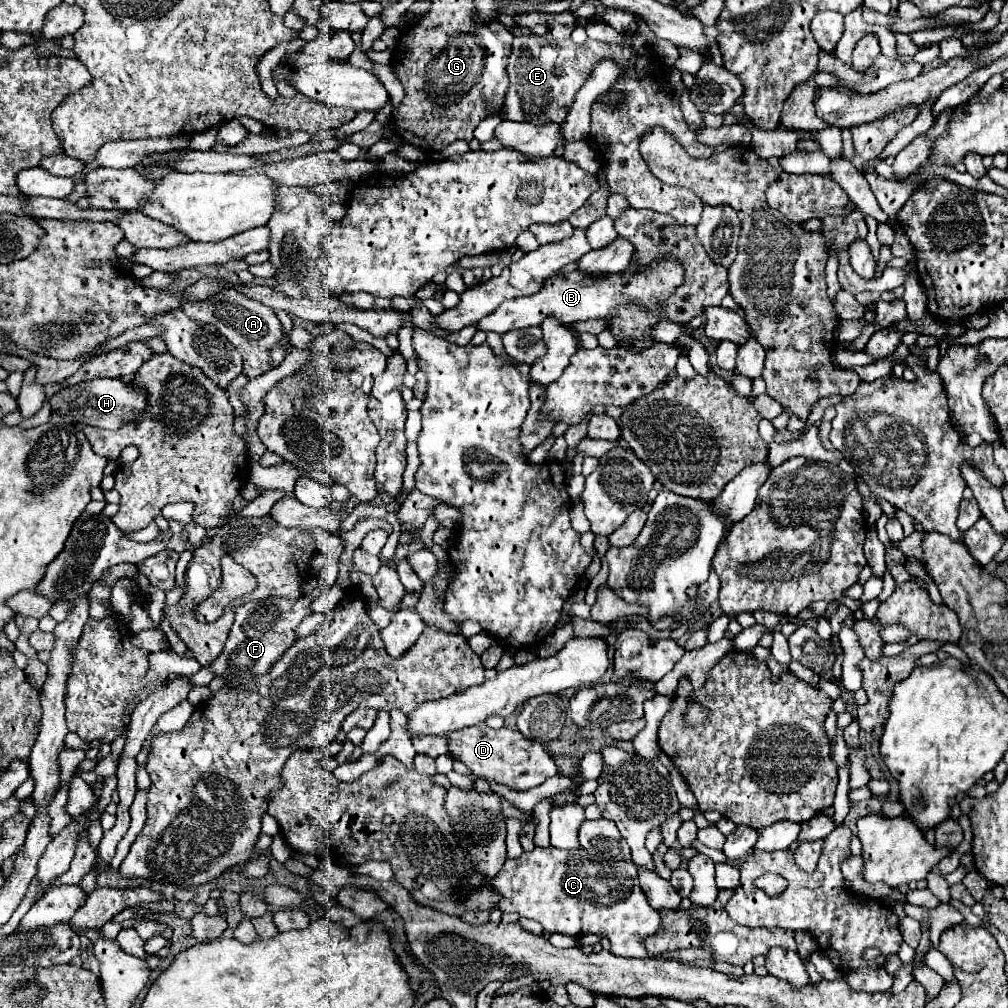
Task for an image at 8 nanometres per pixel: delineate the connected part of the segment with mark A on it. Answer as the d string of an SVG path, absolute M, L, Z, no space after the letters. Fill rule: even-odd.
M225 288L225 292L217 292L217 300L193 300L193 304L181 304L181 310L195 322L201 324L213 324L243 356L243 372L249 378L255 378L267 370L271 370L269 364L269 350L281 340L281 322L273 308L249 300L247 296L241 296L237 288Z

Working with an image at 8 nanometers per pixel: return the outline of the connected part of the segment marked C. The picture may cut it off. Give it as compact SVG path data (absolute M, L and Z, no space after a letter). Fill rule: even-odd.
M535 846L519 858L507 858L491 884L503 896L499 902L503 912L517 912L519 916L537 920L547 932L575 938L587 934L607 936L611 940L611 952L617 956L647 958L641 940L657 932L661 924L659 912L655 912L645 894L641 894L637 866L633 862L595 860L583 848L557 850L553 846Z

